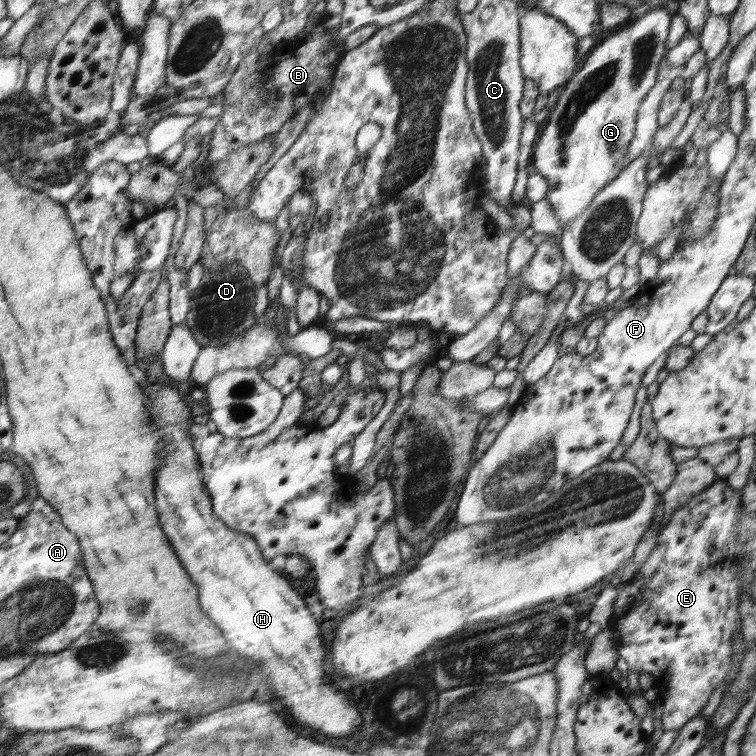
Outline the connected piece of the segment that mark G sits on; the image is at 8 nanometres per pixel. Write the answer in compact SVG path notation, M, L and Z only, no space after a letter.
M654 8L658 12L647 12L641 18L638 18L634 23L628 23L623 25L614 36L610 36L603 41L597 41L595 47L586 56L585 66L573 75L571 81L563 86L560 92L560 96L557 98L554 109L551 110L550 118L548 118L548 124L544 126L540 140L532 157L533 165L538 173L540 173L547 180L548 192L545 199L552 205L554 209L555 217L559 220L559 225L563 227L567 222L574 220L577 216L580 216L588 205L594 200L594 197L602 188L604 188L616 175L616 168L619 162L625 160L627 156L629 144L633 140L636 133L636 122L638 122L639 108L643 105L643 101L653 86L655 86L656 72L658 72L658 66L660 62L664 60L664 54L666 54L666 36L668 36L668 28L670 28L670 12L666 12L664 8Z

